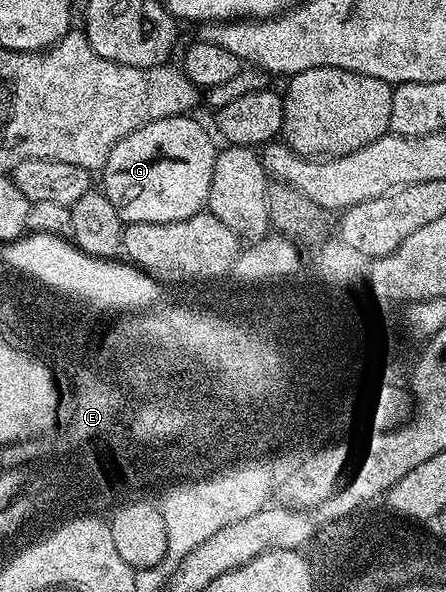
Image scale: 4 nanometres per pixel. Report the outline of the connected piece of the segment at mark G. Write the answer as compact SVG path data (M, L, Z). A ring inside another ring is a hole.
M192 115L172 116L136 128L107 158L103 191L125 224L170 224L191 219L208 205L211 174L219 151L209 132Z

